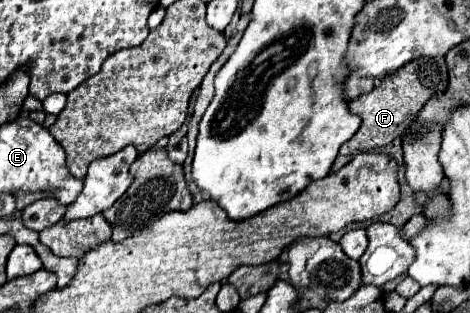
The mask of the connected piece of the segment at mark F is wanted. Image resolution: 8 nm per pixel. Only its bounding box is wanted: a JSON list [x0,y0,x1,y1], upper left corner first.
[340,57,448,155]

